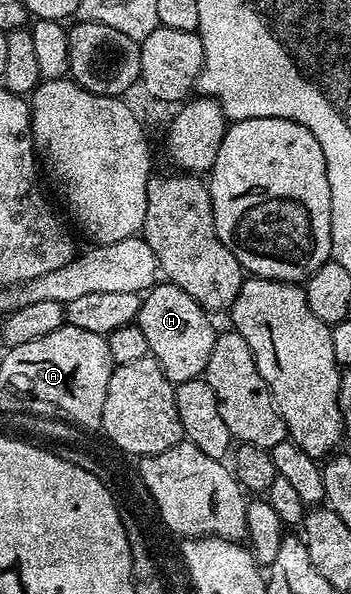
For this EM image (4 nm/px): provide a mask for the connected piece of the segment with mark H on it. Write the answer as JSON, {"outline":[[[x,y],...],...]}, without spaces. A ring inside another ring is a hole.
{"outline":[[[157,283],[143,294],[135,324],[139,325],[142,335],[146,335],[148,352],[160,364],[166,379],[178,386],[203,374],[218,336],[217,330],[212,330],[211,320],[206,310],[194,303],[182,287]]]}

